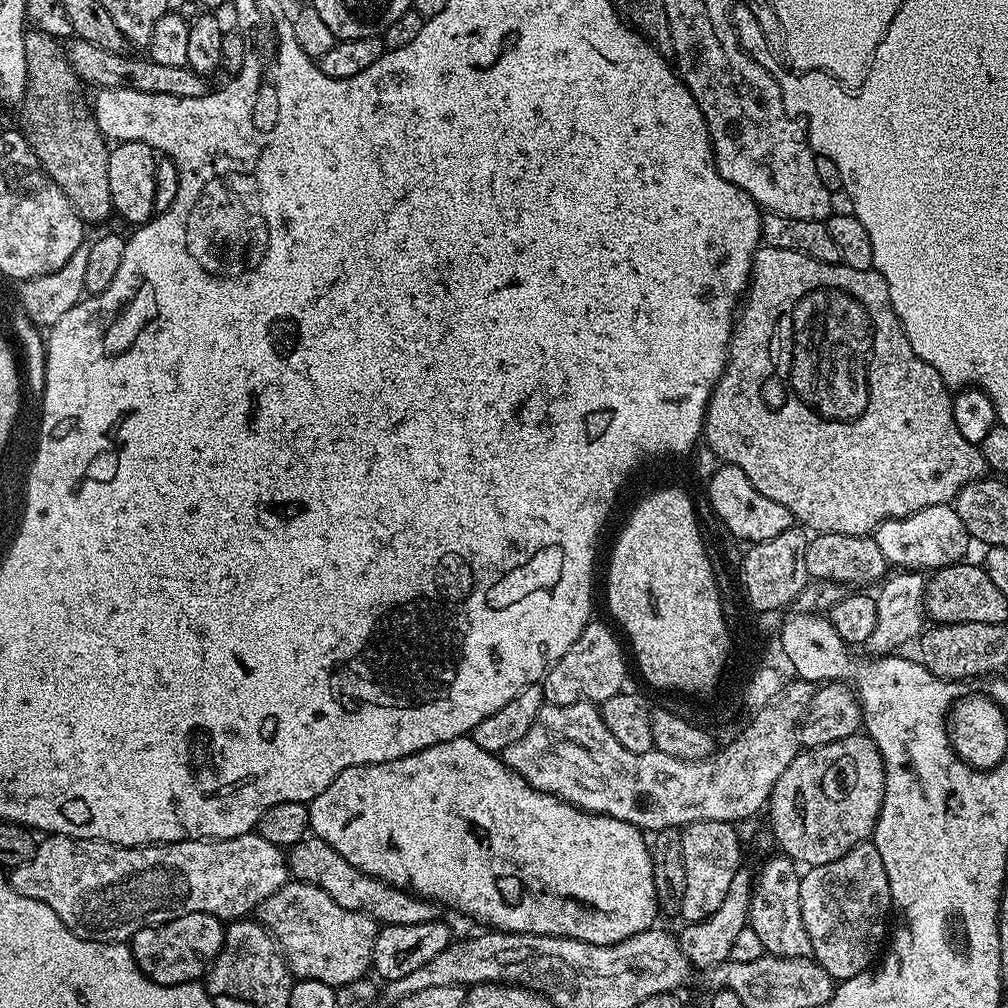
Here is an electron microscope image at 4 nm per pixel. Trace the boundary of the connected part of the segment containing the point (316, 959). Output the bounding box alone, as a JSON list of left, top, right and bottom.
[254,882,378,986]

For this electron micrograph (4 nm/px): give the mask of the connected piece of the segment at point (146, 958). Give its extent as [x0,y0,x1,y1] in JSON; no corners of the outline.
[130,912,226,984]

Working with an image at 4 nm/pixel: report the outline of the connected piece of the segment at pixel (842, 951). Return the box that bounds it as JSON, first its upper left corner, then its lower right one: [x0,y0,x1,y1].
[800,843,893,982]

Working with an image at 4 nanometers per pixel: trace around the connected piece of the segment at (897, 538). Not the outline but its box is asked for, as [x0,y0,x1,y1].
[874,504,970,570]

